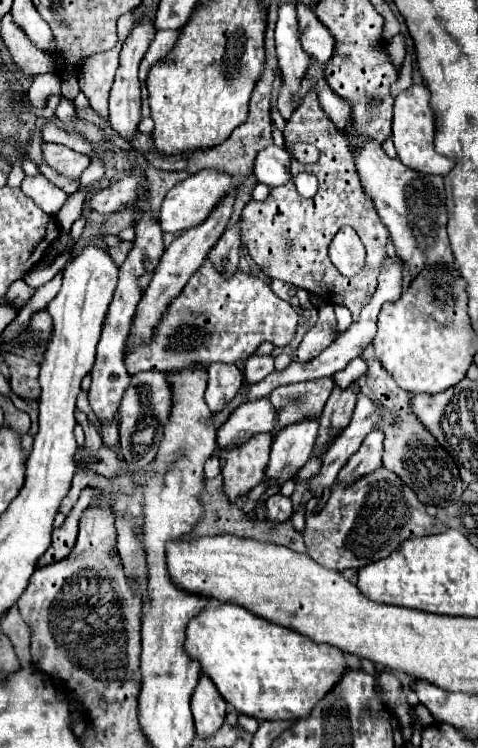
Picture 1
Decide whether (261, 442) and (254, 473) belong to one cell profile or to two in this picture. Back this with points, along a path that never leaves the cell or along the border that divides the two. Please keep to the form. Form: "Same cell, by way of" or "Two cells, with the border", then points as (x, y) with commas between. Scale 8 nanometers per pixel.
Same cell, by way of (262, 458)

